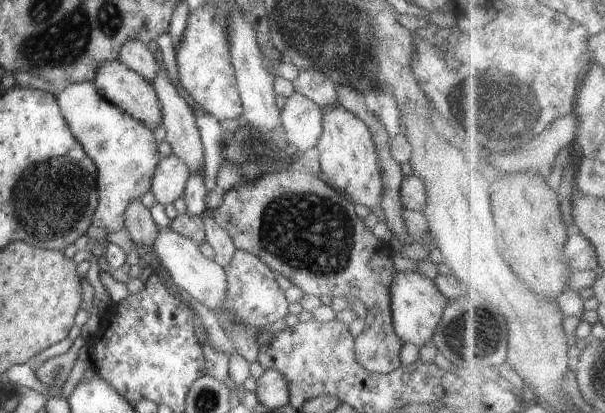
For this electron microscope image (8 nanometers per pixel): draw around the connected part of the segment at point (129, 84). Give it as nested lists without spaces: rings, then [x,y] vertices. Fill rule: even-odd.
[[[119,60],[101,63],[92,83],[103,97],[139,120],[145,127],[149,127],[151,131],[155,131],[162,124],[163,113],[161,113],[161,105],[159,105],[159,99],[157,99],[152,83],[149,83],[139,73],[135,73],[130,67],[125,67]]]

